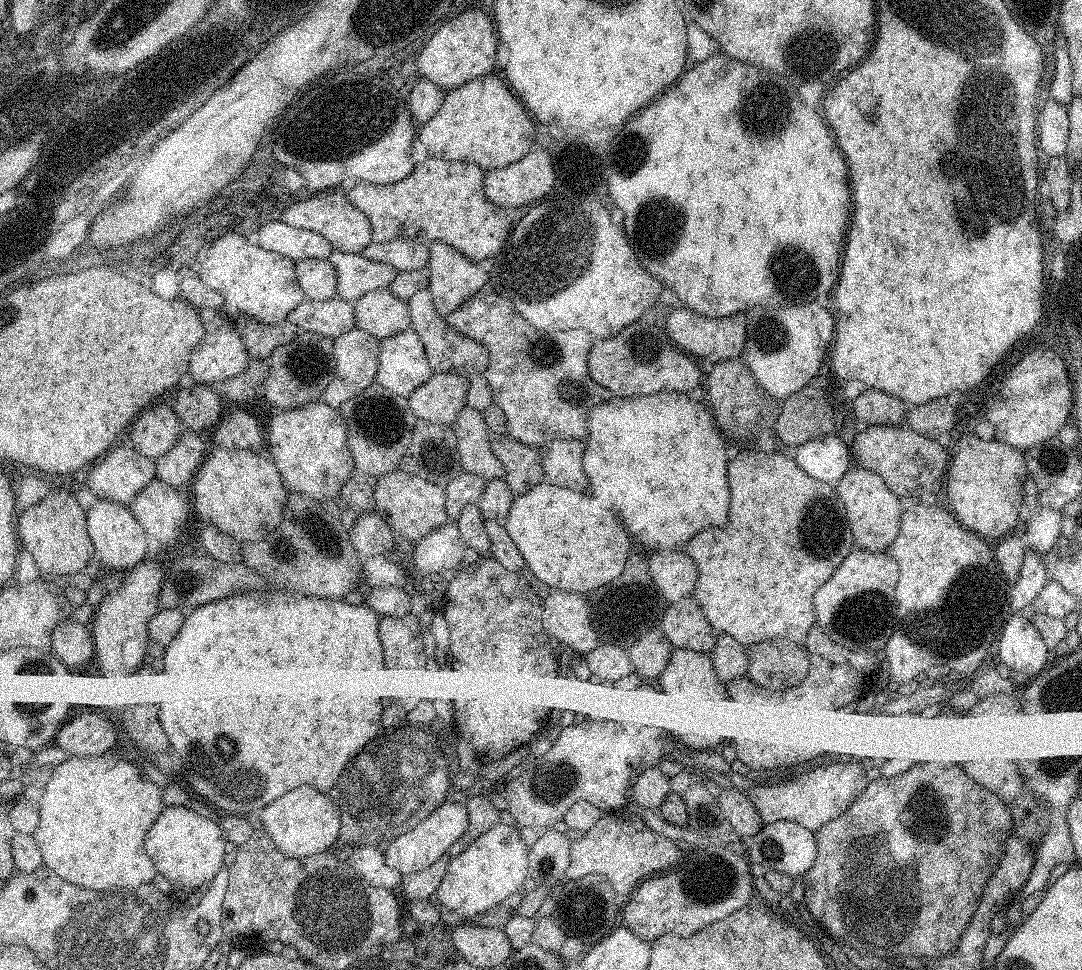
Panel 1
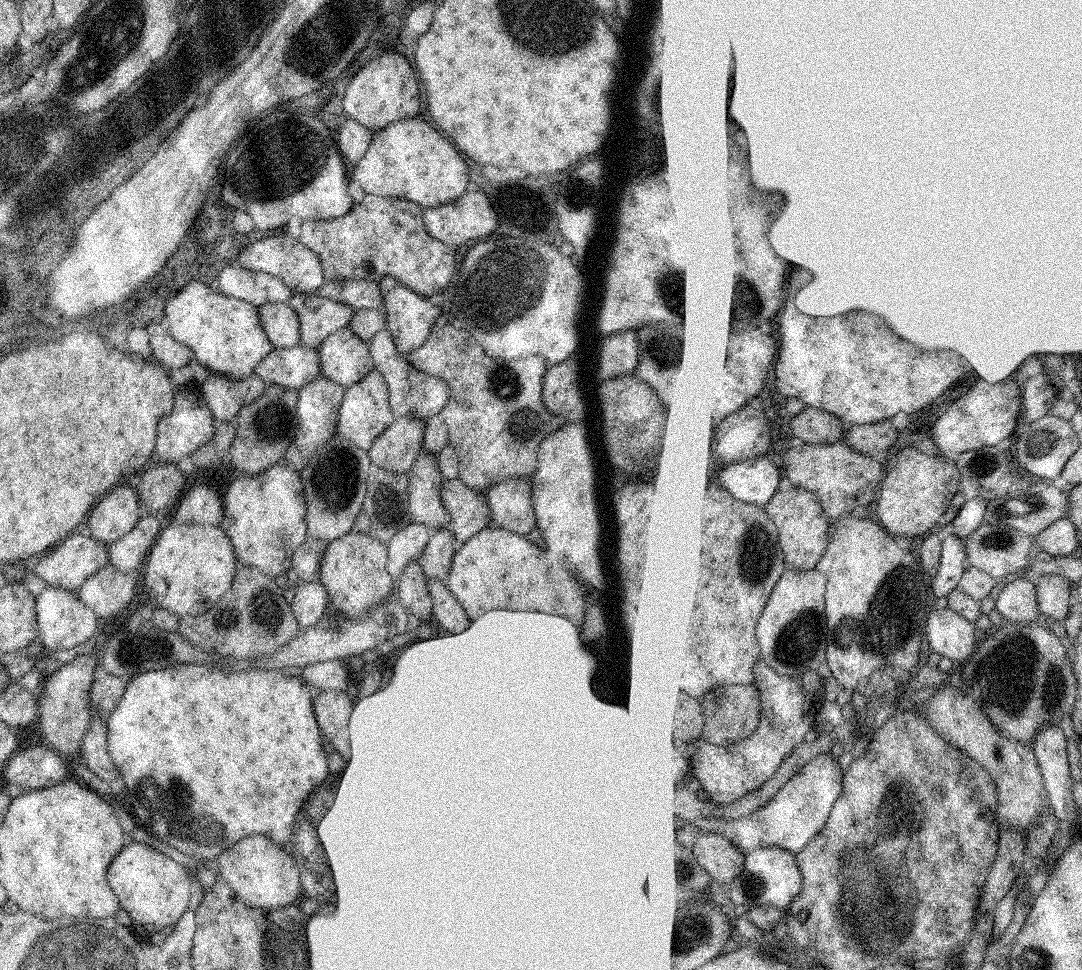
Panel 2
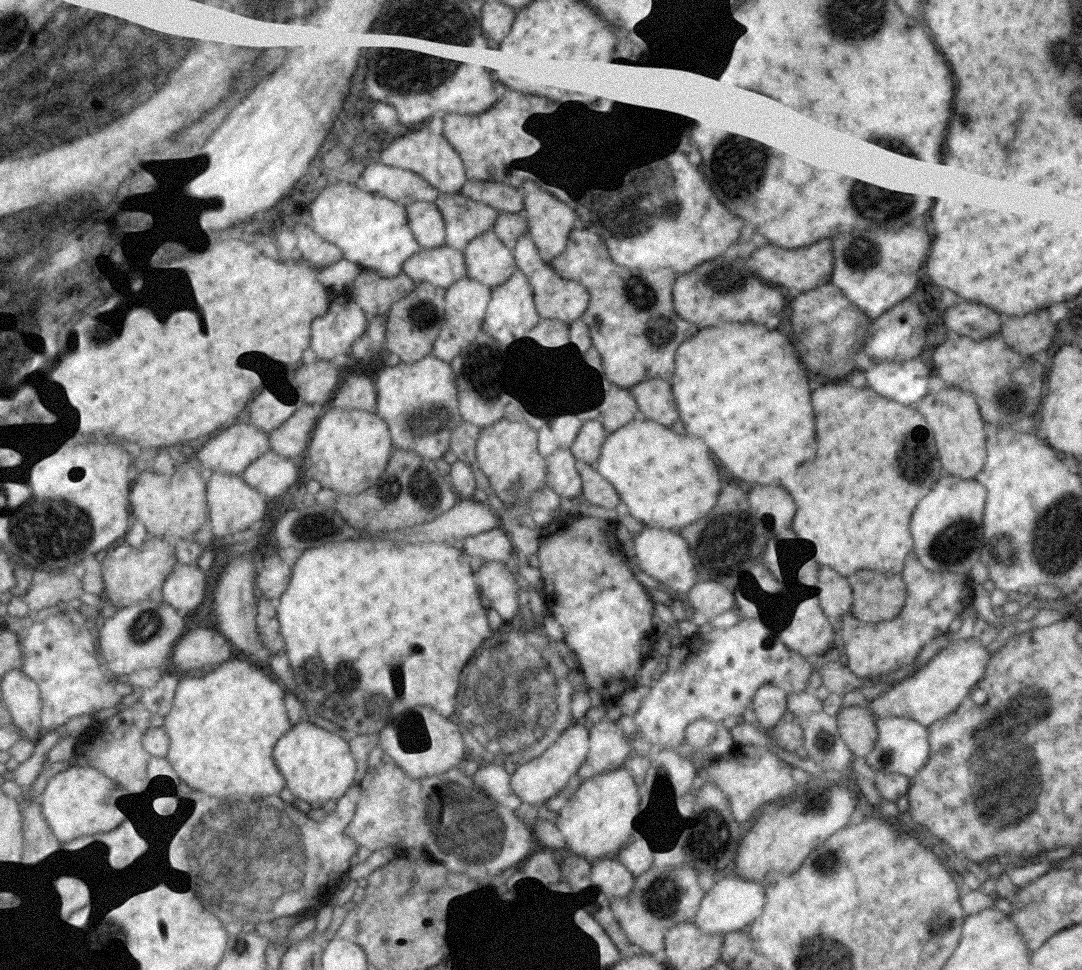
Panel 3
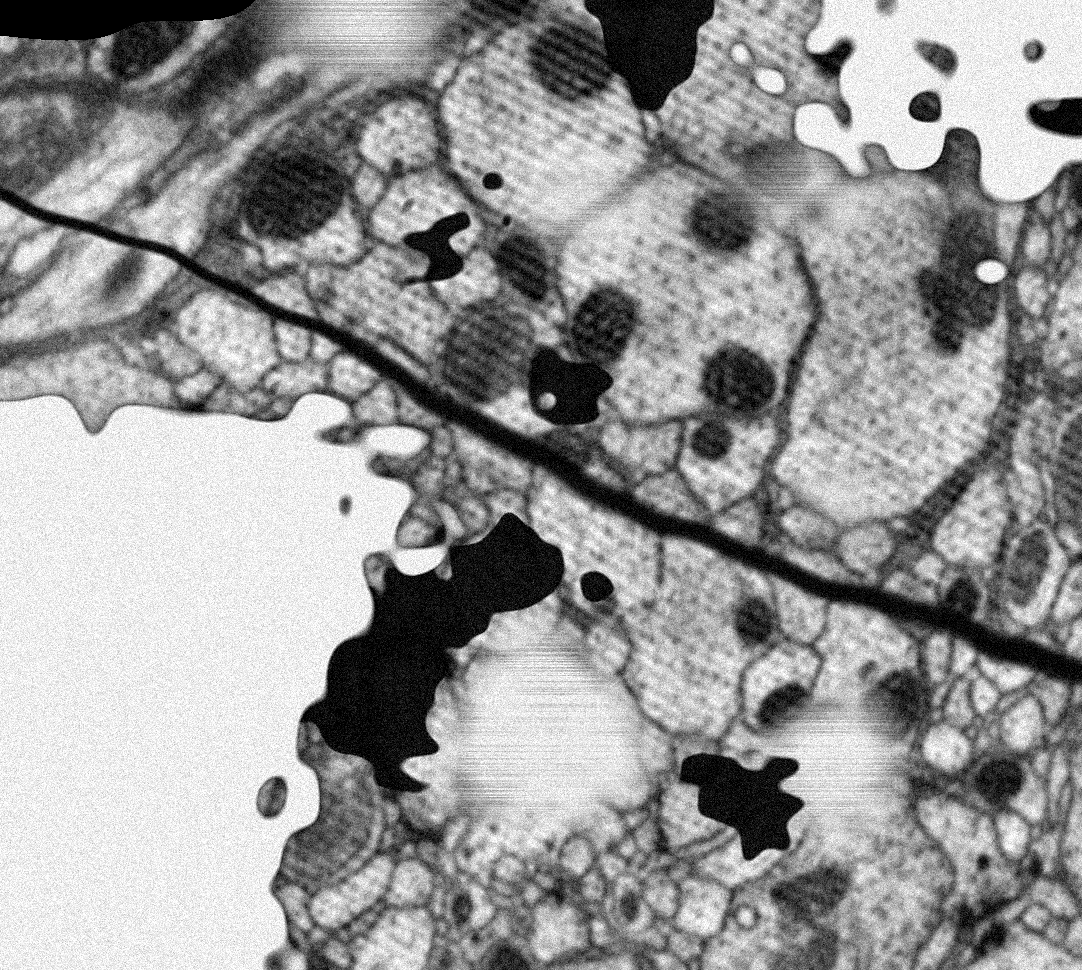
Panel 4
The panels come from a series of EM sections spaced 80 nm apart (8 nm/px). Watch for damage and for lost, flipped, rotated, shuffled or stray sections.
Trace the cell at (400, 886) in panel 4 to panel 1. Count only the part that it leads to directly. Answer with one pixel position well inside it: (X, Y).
(483, 817)

